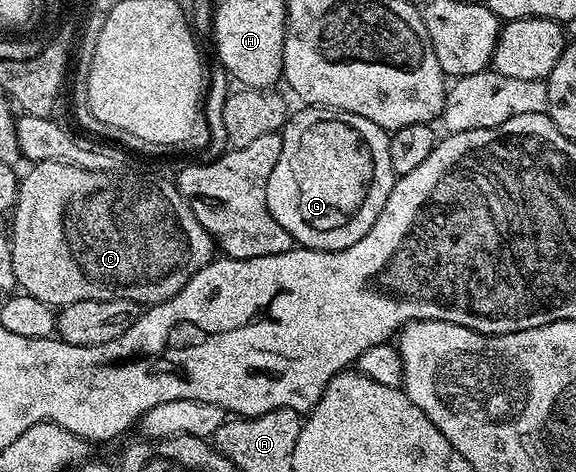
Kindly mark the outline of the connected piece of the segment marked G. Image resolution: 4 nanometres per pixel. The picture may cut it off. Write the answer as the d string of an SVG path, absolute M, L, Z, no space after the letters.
M304 105L290 115L287 125L281 133L281 156L277 156L277 165L269 176L269 184L265 188L265 200L273 220L289 232L292 243L304 250L344 250L369 228L381 216L381 208L385 208L385 200L389 200L389 192L395 186L396 175L393 164L389 164L389 134L381 129L373 120L365 120L365 116L357 116L344 110L329 110L325 106Z

